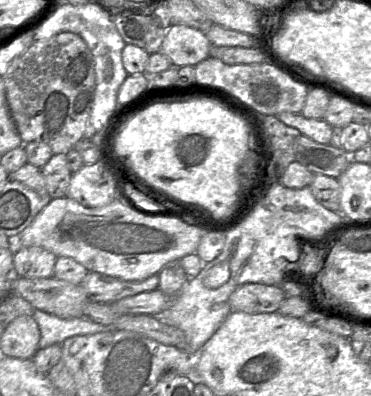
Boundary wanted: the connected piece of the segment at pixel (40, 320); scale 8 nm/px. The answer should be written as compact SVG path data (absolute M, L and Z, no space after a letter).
M38 309L34 310L32 317L41 334L39 349L53 344L62 344L63 341L73 336L91 335L116 329L114 326L103 326L82 318L58 318Z

